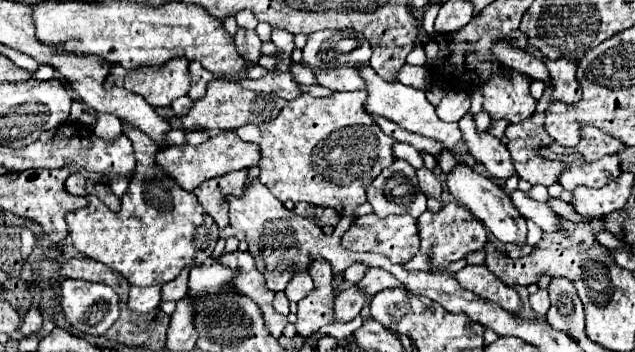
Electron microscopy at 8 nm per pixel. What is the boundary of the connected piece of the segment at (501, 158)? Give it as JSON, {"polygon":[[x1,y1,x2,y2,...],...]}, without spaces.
{"polygon":[[466,113,458,121,458,125,460,125,462,137,468,145,468,153,476,161,480,161,492,177,508,179,510,175,514,175,514,167,512,167,512,159,508,155,508,149,490,133,480,133,476,129,472,113]]}

